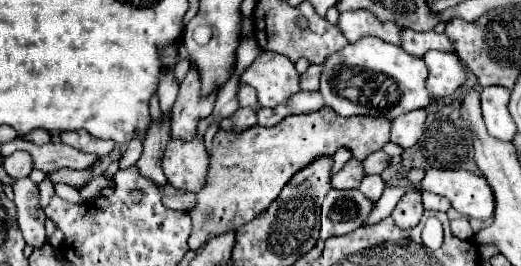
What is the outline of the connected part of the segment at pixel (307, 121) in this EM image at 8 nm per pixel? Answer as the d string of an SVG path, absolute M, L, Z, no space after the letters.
M329 106L317 112L291 114L273 128L253 126L243 132L219 130L213 140L207 182L201 192L197 192L199 204L195 210L187 212L193 218L189 248L197 250L211 236L223 234L227 230L237 230L245 222L259 216L279 196L283 186L299 170L303 170L303 166L315 162L315 158L333 156L337 148L349 148L355 158L365 160L369 154L381 150L389 142L389 130L391 120L387 118L343 118Z

